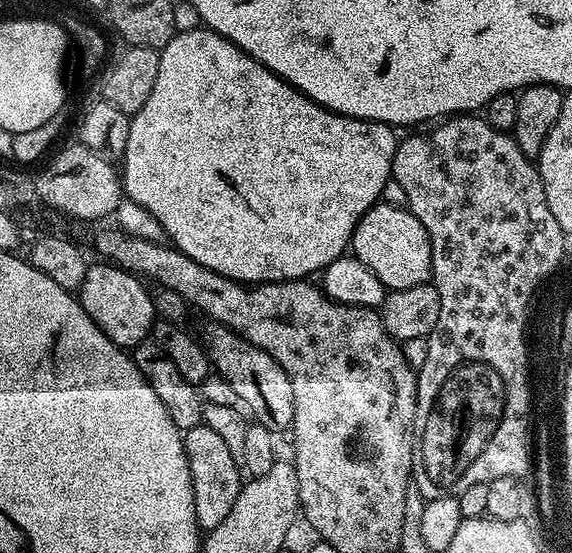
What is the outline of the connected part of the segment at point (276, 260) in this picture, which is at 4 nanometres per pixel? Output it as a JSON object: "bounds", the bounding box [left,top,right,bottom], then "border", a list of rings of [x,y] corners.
{"bounds":[123,27,398,283],"border":[[[200,27],[185,32],[178,32],[171,40],[165,44],[164,49],[160,50],[161,58],[159,59],[159,75],[155,79],[155,87],[151,91],[151,95],[147,95],[147,103],[143,103],[143,107],[139,112],[132,114],[129,123],[129,134],[127,135],[127,147],[123,158],[123,166],[125,165],[125,173],[123,169],[123,193],[130,201],[134,201],[139,207],[143,207],[157,220],[161,225],[162,234],[178,249],[183,255],[187,255],[191,259],[195,259],[195,263],[203,263],[203,267],[207,267],[211,271],[221,273],[225,277],[229,277],[233,281],[242,283],[268,283],[270,281],[299,281],[302,279],[312,278],[314,275],[320,274],[335,259],[339,259],[350,248],[353,232],[359,223],[359,219],[363,219],[363,215],[368,209],[373,208],[382,200],[381,192],[385,189],[385,184],[390,184],[393,175],[393,160],[395,159],[395,151],[397,150],[398,134],[395,135],[394,126],[384,125],[382,121],[364,121],[363,119],[355,119],[354,117],[344,117],[338,113],[334,113],[332,109],[324,109],[319,103],[315,103],[305,93],[300,93],[294,85],[289,85],[282,77],[275,75],[263,63],[259,63],[251,55],[243,52],[235,43],[231,43],[225,37],[214,33],[212,29]]]}

